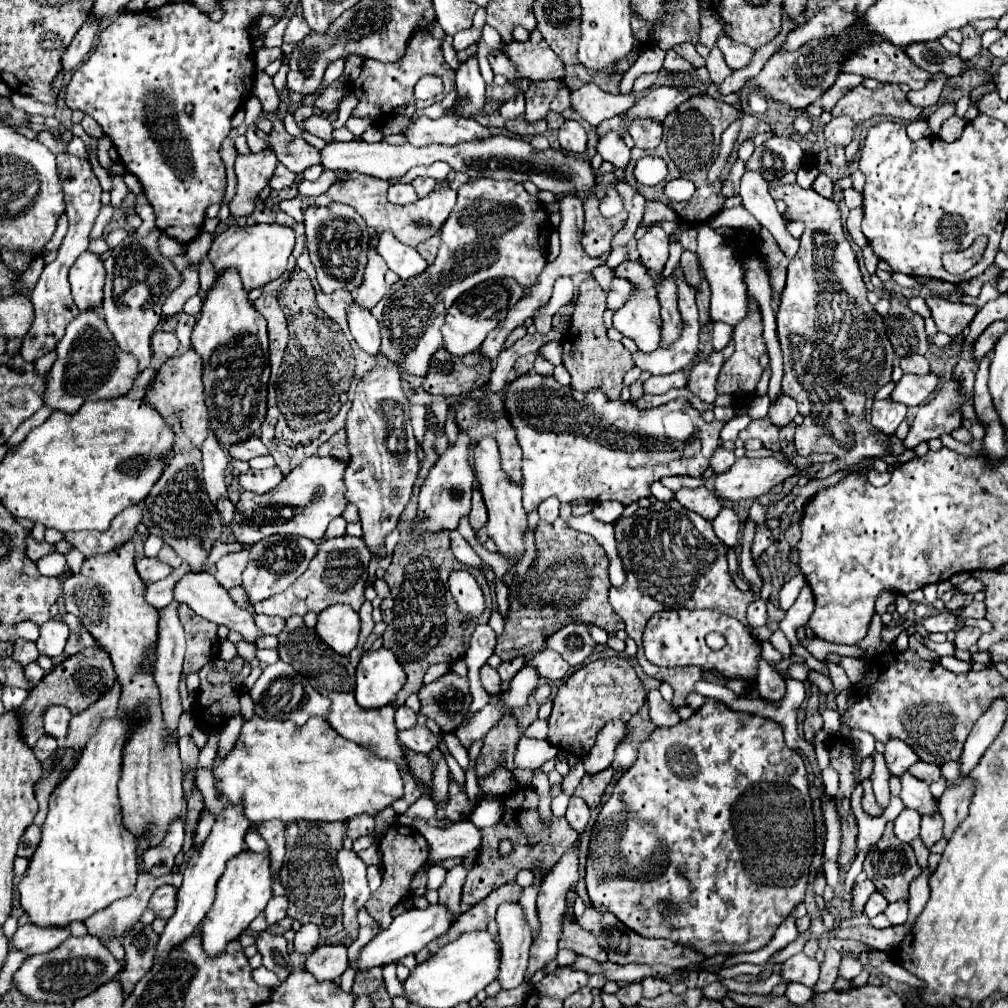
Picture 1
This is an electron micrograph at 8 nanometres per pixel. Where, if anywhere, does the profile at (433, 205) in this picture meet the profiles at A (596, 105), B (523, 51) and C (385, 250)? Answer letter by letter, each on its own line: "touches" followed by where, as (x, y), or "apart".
A: apart
B: apart
C: touches (396, 237)

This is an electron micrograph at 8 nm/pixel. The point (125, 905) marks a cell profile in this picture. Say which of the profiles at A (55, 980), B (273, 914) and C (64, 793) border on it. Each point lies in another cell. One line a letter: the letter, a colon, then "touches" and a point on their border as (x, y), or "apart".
A: touches (98, 936)
B: apart
C: touches (132, 889)

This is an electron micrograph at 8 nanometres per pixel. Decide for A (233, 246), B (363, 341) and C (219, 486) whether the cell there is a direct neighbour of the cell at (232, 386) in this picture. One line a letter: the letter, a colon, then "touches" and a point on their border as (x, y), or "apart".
A: touches (238, 274)
B: apart
C: touches (218, 440)

